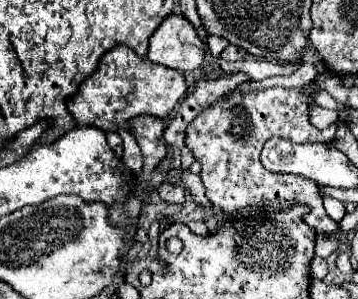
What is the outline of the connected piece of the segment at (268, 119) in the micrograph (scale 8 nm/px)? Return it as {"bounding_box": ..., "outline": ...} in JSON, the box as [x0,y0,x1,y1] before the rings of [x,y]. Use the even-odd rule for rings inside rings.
{"bounding_box":[185,87,339,235],"outline":[[[271,87],[263,91],[249,91],[241,97],[241,93],[233,93],[215,101],[209,109],[201,111],[195,121],[187,127],[185,143],[193,151],[195,159],[201,163],[201,179],[205,187],[205,195],[225,213],[235,213],[243,207],[273,203],[273,205],[293,205],[305,203],[311,207],[307,213],[307,223],[323,235],[331,235],[339,229],[339,225],[329,219],[323,209],[323,197],[313,181],[305,181],[303,177],[269,173],[261,165],[261,149],[263,143],[271,137],[287,137],[293,143],[331,143],[335,137],[335,125],[319,131],[309,123],[309,97],[301,93],[301,89],[285,89]]]}

